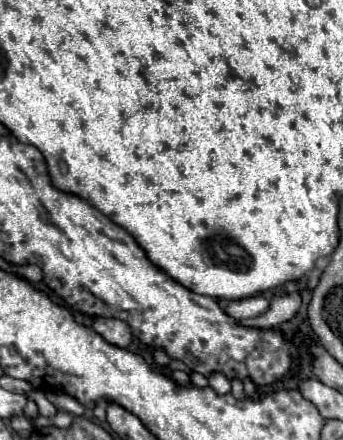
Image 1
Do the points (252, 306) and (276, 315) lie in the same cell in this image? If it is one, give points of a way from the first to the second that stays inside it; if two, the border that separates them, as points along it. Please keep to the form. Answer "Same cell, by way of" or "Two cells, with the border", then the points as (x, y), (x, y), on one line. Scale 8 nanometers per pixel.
Two cells, with the border (241, 322), (247, 319), (254, 319), (255, 317), (259, 317), (259, 315), (263, 315), (263, 313), (266, 313), (270, 307), (269, 297)

